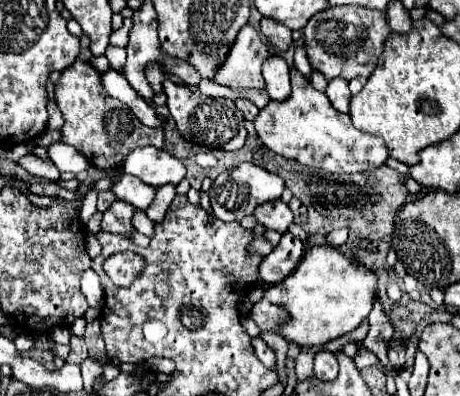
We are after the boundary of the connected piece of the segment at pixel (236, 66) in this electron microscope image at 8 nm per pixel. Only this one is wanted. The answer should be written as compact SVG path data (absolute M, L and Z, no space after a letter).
M245 24L231 44L225 62L215 70L213 82L229 88L265 88L261 62L269 56L269 44L263 44L259 32Z

